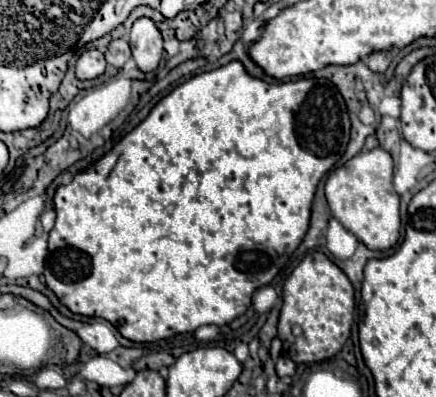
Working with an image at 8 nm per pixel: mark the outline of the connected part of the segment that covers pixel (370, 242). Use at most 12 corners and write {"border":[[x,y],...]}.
{"border":[[385,149],[325,181],[333,217],[367,249],[399,241],[399,195]]}

